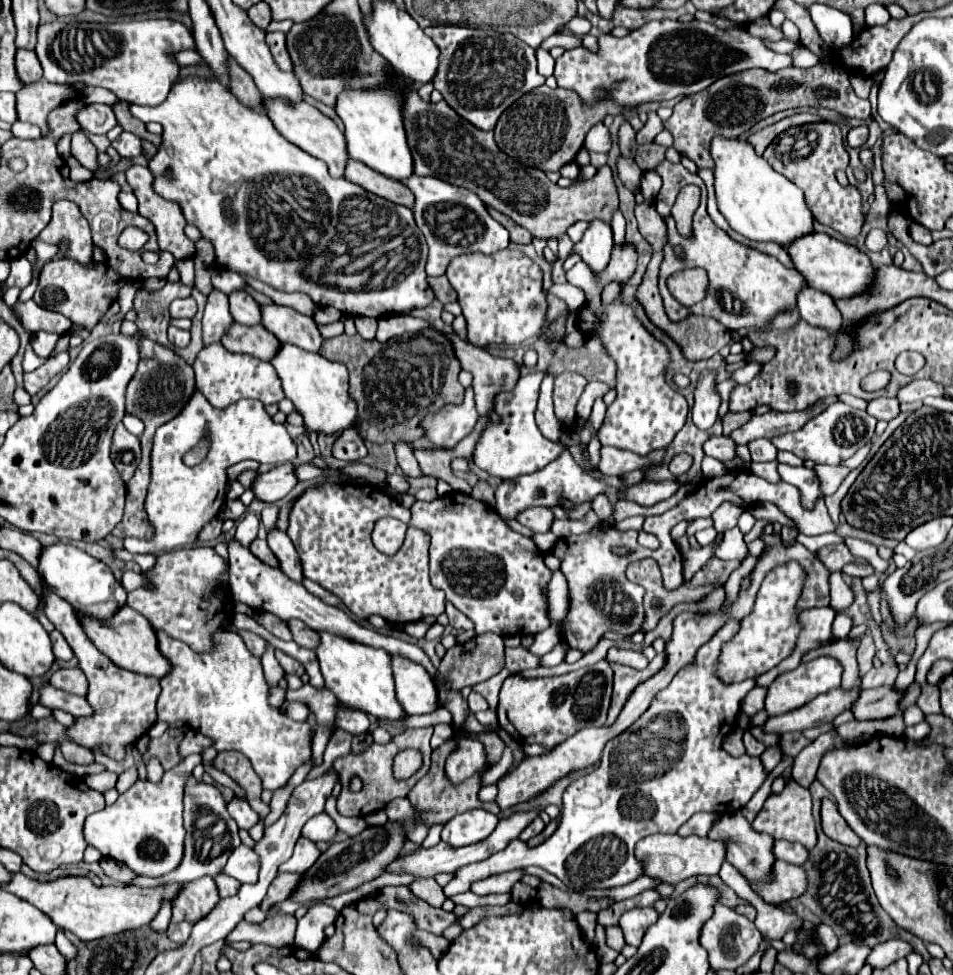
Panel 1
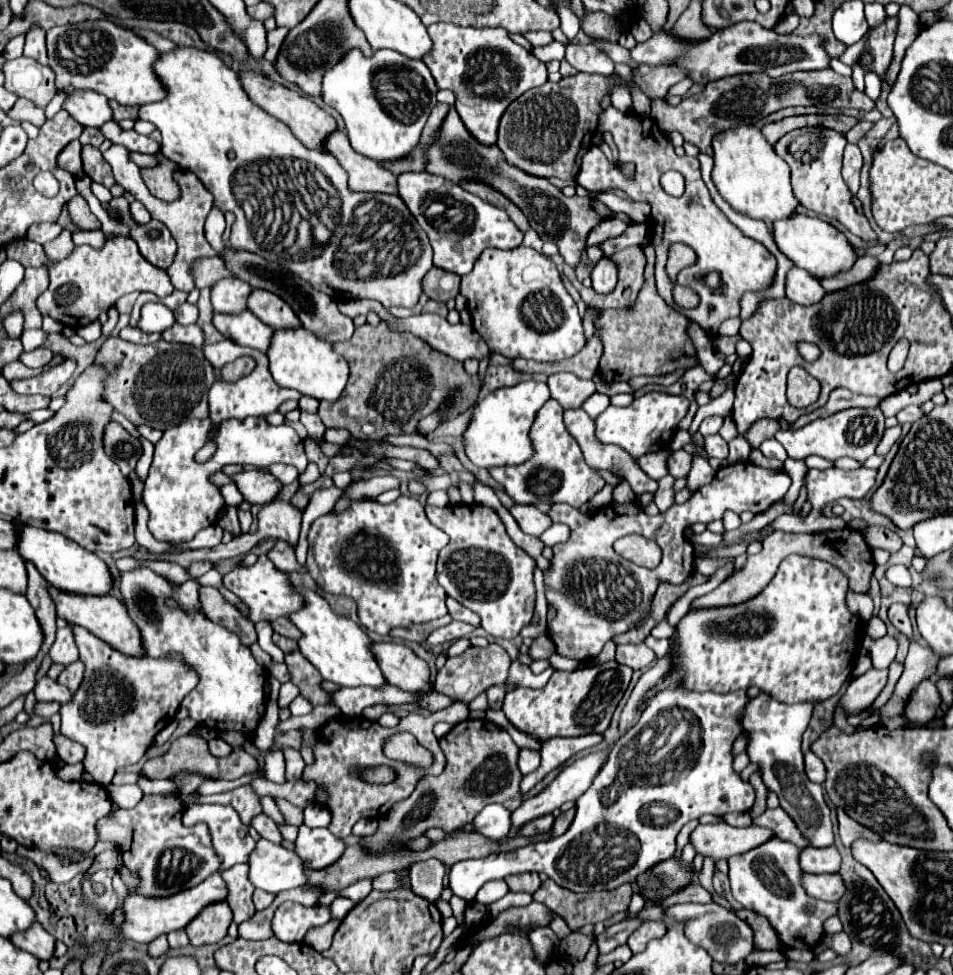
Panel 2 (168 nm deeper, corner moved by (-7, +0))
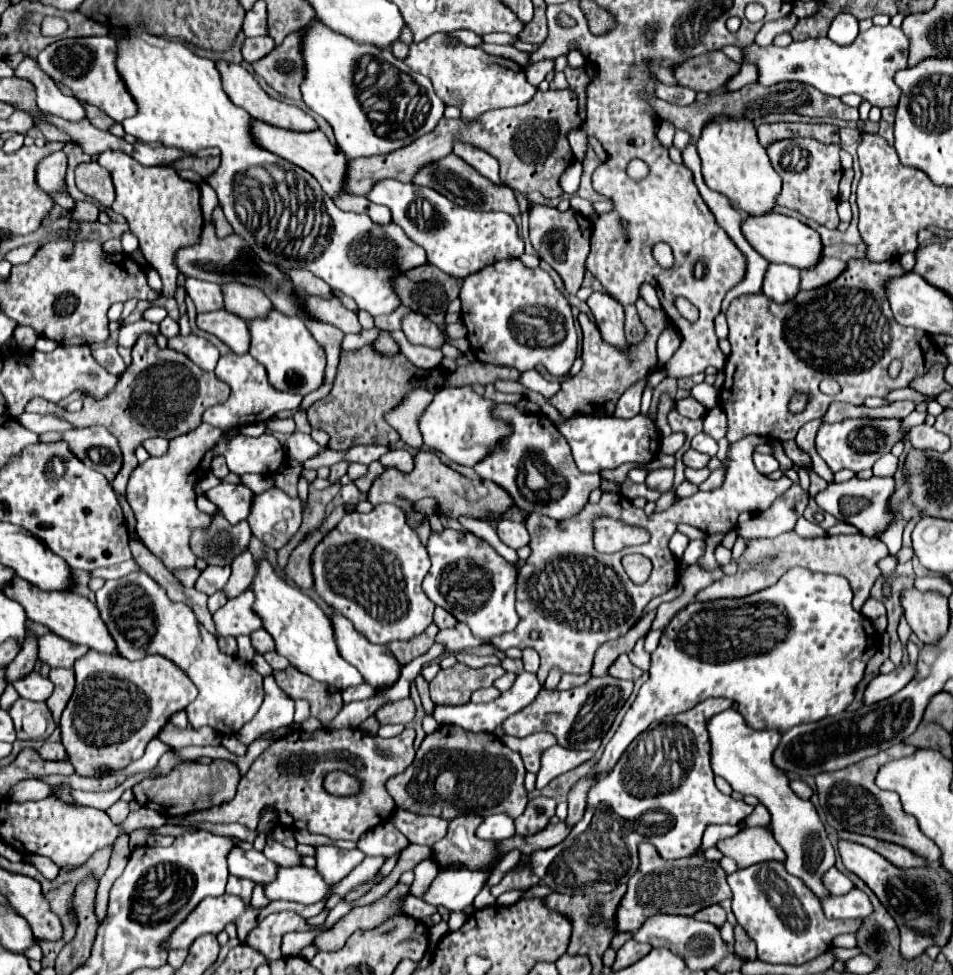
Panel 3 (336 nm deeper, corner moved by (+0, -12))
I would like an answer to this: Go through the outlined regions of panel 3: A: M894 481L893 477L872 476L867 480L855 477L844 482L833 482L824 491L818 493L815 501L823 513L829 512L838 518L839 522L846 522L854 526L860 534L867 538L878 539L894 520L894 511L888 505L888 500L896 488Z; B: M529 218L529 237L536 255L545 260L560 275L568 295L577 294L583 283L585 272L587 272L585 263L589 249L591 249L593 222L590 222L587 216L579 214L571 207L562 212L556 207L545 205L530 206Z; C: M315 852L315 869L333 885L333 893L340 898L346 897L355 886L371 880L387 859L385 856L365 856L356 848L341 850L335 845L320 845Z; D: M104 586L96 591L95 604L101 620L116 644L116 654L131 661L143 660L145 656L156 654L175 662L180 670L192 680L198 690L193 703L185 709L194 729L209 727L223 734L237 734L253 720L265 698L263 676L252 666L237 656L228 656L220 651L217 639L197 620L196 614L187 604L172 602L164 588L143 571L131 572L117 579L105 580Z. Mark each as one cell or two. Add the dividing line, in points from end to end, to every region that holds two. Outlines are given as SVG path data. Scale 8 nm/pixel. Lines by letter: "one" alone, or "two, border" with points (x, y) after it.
A: one
B: one
C: two, border (365, 856), (349, 874), (333, 885)
D: one

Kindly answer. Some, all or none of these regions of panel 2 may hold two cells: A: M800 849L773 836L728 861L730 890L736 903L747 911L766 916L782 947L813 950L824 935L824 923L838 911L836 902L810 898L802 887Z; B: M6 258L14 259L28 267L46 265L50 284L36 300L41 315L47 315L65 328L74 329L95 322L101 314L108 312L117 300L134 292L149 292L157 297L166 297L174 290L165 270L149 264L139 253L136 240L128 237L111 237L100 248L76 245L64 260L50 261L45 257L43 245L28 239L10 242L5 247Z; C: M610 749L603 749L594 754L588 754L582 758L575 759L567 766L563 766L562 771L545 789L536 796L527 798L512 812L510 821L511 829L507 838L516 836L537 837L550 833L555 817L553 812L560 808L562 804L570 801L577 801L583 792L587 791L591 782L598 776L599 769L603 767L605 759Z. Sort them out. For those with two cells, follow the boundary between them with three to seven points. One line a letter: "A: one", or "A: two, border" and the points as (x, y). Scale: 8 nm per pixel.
A: one
B: one
C: two, border (552, 814), (547, 813), (531, 819), (519, 829), (520, 835)

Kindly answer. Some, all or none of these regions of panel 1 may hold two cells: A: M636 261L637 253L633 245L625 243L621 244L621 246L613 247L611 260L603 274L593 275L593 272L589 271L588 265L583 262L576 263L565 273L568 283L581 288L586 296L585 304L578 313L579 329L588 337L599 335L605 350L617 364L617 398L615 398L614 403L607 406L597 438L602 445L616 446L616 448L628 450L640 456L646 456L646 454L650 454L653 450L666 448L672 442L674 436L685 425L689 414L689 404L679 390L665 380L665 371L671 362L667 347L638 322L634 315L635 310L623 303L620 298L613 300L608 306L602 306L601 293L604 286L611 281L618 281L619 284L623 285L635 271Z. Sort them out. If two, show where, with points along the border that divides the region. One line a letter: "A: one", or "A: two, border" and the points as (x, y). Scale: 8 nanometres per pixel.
A: one

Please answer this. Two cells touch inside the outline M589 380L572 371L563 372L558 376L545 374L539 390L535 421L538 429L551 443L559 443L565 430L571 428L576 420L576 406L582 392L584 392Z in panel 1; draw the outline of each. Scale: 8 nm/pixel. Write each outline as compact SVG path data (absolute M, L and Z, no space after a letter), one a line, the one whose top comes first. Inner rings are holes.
M572 371L555 376L553 385L553 405L555 413L567 429L576 420L576 406L589 380Z
M545 374L539 390L535 421L538 429L551 443L559 443L567 428L558 420L553 405L553 385L555 376Z

